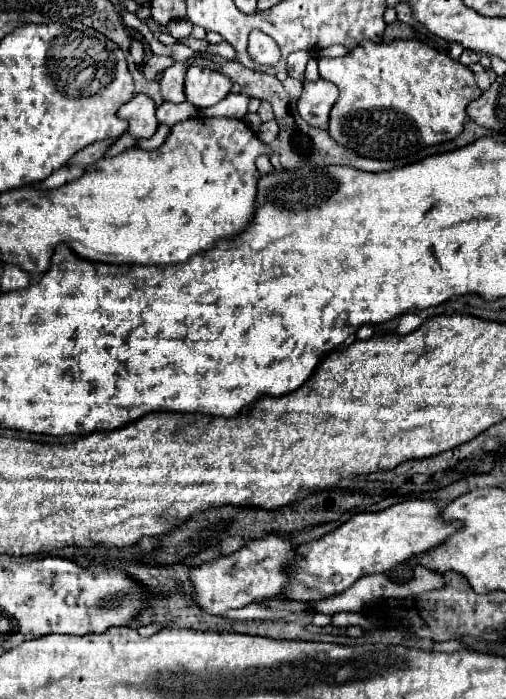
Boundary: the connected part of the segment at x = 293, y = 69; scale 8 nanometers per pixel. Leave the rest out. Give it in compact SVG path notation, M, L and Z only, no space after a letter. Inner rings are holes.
M306 50L290 54L290 58L288 58L288 76L296 78L296 80L302 80L304 78L304 68L306 68L310 58L312 58L312 54L306 52Z

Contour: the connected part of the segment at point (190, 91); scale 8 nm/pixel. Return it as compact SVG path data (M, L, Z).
M190 66L184 80L184 94L196 108L208 108L226 98L232 84L234 82L230 78L212 68Z

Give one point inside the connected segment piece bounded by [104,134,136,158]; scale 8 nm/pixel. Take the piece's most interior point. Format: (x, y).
(125, 141)

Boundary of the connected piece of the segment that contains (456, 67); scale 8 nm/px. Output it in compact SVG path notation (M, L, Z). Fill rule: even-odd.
M394 40L392 44L362 42L362 46L356 46L342 58L320 58L318 68L320 76L334 82L340 90L330 112L330 138L360 156L376 160L408 158L428 146L454 140L462 132L466 106L482 94L470 68L420 40Z

